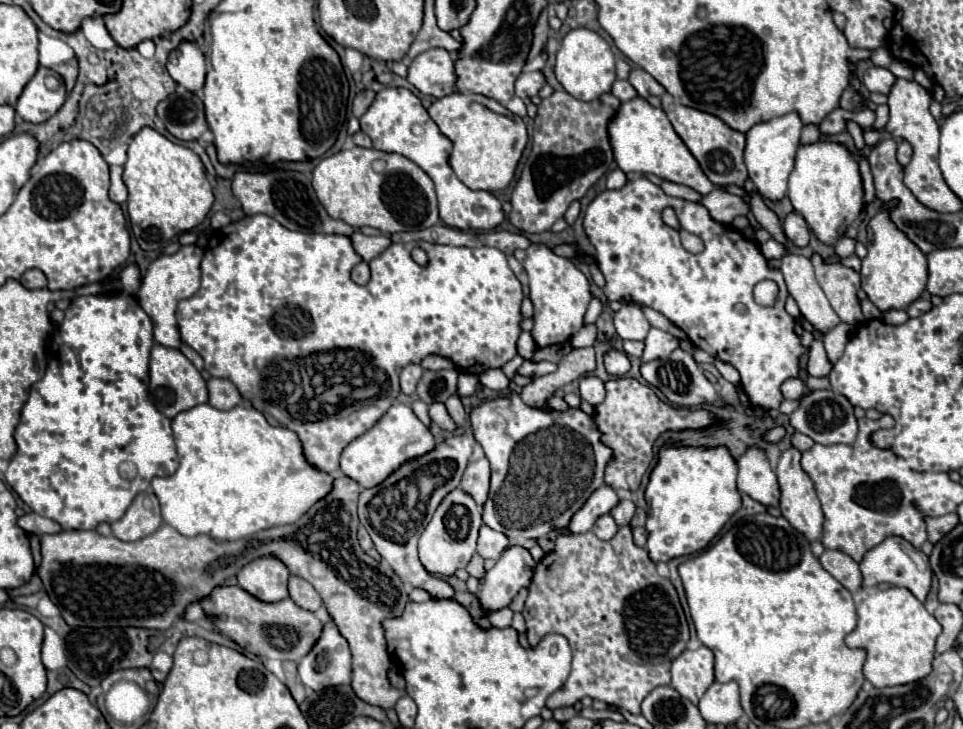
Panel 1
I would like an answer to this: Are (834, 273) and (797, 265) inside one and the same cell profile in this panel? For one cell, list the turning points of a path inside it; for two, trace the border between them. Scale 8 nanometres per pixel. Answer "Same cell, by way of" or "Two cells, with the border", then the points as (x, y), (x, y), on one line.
Two cells, with the border (811, 259), (817, 282), (826, 294), (832, 309), (840, 317), (841, 322)

